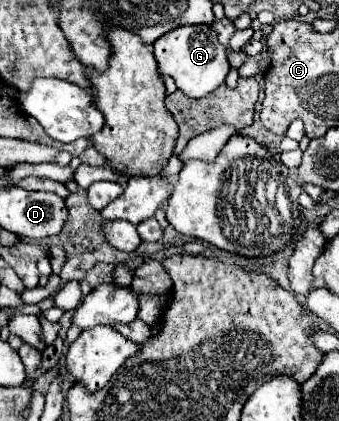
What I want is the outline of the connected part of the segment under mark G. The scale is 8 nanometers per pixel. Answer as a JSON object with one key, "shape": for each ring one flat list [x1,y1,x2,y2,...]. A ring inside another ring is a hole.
{"shape":[[209,24,179,26,153,44,153,54,159,64,161,76,173,76,177,88,189,98,203,98,225,84,229,72,229,60,225,48,217,40,217,32]]}

